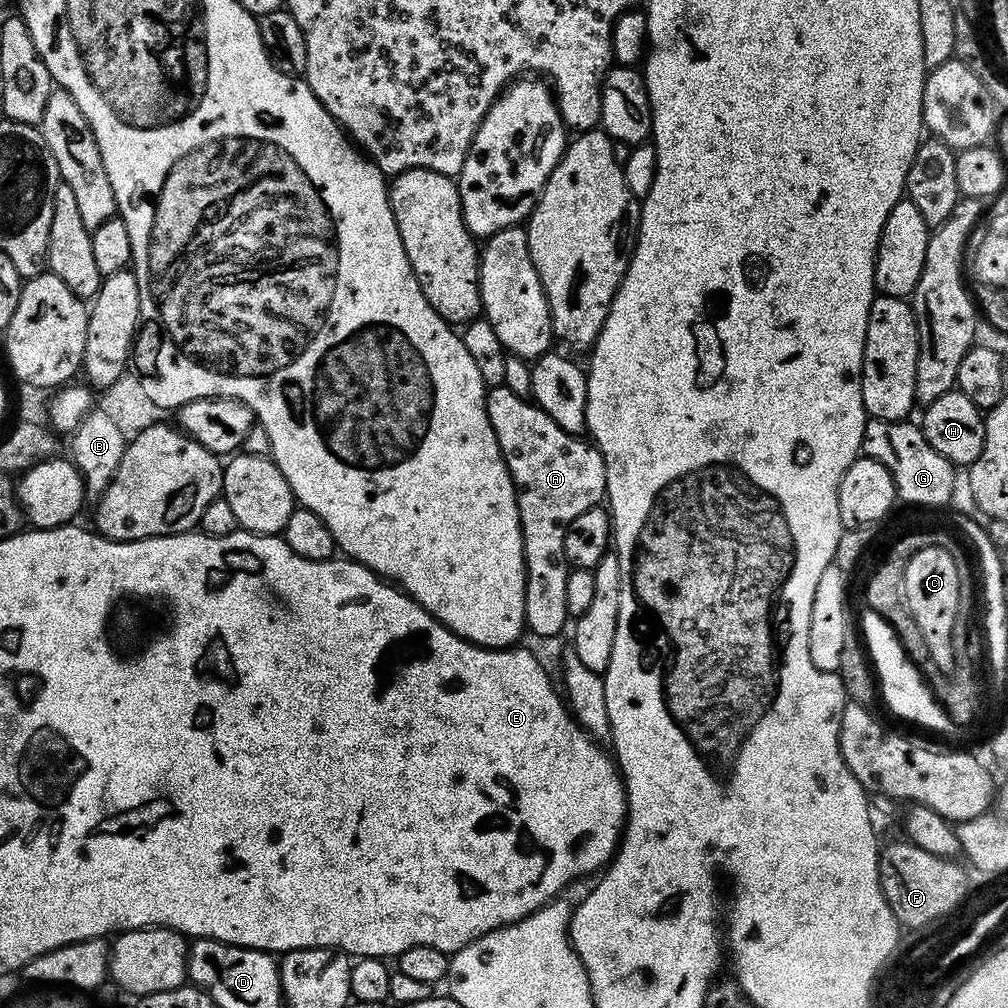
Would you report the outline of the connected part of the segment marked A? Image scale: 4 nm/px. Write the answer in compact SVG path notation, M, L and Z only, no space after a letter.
M488 388L484 409L516 488L526 574L524 622L529 633L556 636L570 624L566 610L566 578L570 571L564 549L566 530L578 514L605 499L606 462L595 443L562 430L539 404L518 398L514 390Z

